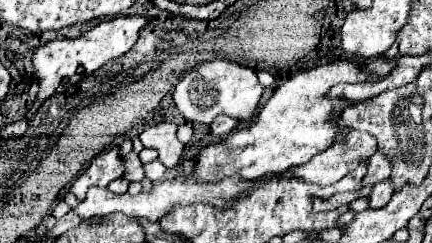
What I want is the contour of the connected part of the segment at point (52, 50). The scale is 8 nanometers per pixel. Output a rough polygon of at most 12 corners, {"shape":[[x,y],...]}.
{"shape":[[147,17],[103,21],[33,55],[37,99],[125,55]]}

